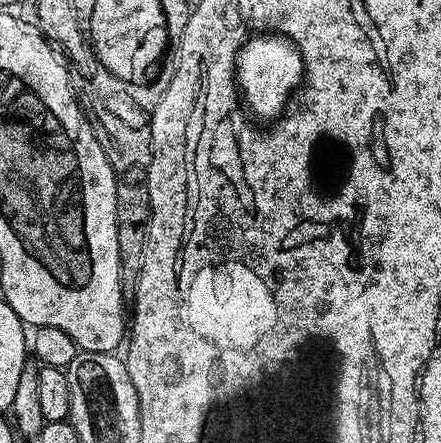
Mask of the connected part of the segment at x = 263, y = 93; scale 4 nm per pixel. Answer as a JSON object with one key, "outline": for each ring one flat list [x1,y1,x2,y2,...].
{"outline":[[275,32,261,35,261,38,249,37,240,47,234,78,239,93,252,98,252,106,256,106,260,114,276,114,276,110,280,110,280,102,284,102,284,94,288,94,288,86,298,84,305,77,304,61,291,38]]}

